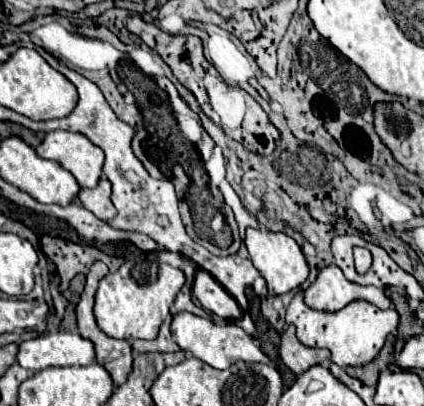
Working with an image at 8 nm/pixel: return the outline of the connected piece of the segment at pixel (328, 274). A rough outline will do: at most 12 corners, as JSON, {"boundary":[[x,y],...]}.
{"boundary":[[334,264],[304,292],[312,310],[338,312],[354,300],[382,310],[390,300],[376,286],[348,282]]}

